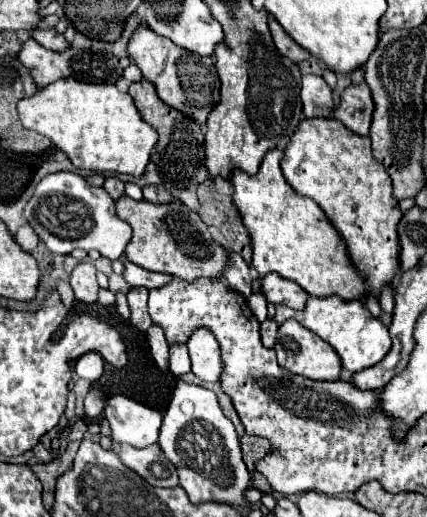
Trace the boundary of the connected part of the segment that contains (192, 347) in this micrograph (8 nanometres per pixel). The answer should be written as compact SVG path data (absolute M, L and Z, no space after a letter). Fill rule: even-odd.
M206 327L196 329L188 339L188 351L192 359L192 373L206 383L220 383L224 361L216 337Z

